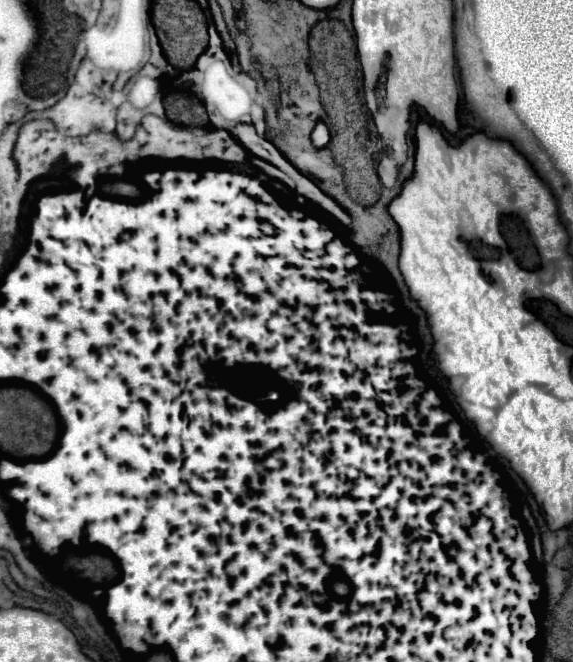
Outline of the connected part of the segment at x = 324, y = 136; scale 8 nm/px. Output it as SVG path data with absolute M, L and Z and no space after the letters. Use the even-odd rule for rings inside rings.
M316 121L316 127L314 127L314 131L312 131L312 145L316 147L316 149L324 149L324 147L328 147L328 143L330 143L330 129L328 129L328 125L324 123L324 121Z

